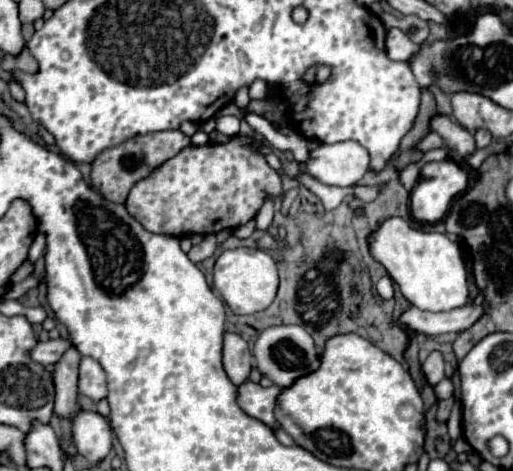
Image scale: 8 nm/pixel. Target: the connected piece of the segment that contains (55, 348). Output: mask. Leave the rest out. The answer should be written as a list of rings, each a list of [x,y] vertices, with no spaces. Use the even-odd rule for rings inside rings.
[[[48,339],[48,341],[38,341],[36,347],[30,351],[30,359],[36,363],[42,363],[43,366],[54,365],[54,361],[58,361],[58,357],[62,357],[62,353],[70,347],[68,339]]]

